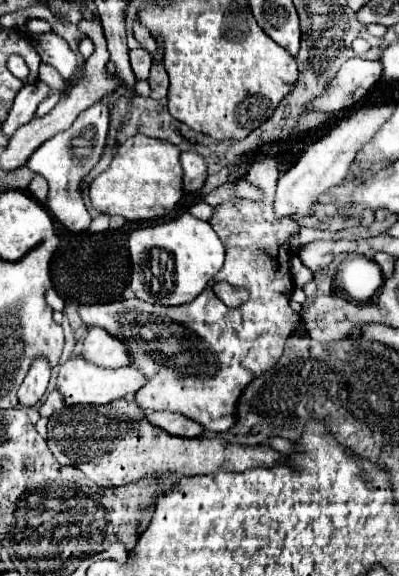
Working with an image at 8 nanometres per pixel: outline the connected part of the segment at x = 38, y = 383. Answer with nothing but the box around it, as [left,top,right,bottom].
[18,354,52,406]

